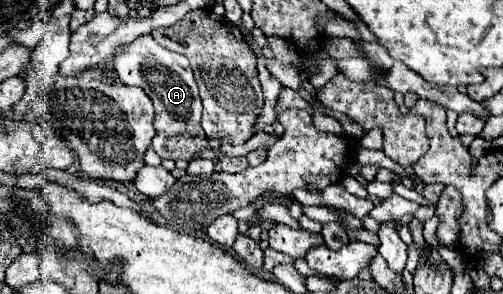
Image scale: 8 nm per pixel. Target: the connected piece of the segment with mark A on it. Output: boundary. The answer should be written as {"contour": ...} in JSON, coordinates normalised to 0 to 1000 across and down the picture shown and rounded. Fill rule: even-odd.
{"contour":[[[300,119],[272,126],[252,153],[252,173],[229,194],[229,235],[249,289],[276,289],[308,357],[308,439],[304,507],[320,541],[368,541],[396,534],[400,514],[419,507],[416,473],[400,439],[400,330],[388,282],[376,201],[368,187],[332,173]]]}

